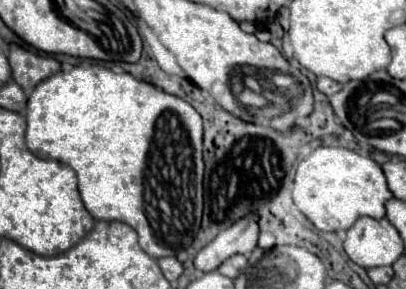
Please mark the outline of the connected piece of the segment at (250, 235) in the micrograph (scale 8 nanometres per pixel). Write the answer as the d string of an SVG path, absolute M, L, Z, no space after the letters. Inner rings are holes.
M257 214L241 218L235 226L227 228L213 242L199 250L199 254L195 256L195 268L201 272L213 272L219 268L219 264L223 264L223 260L235 254L249 256L257 246L257 234Z

